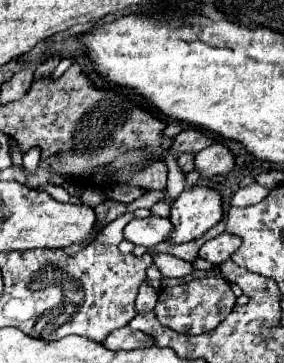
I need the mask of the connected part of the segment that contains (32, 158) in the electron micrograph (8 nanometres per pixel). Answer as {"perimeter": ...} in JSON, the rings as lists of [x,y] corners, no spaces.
{"perimeter":[[[37,147],[32,148],[23,154],[22,158],[24,167],[29,171],[35,171],[41,159],[41,150]]]}

